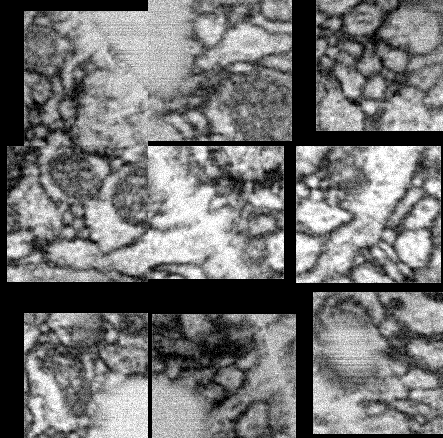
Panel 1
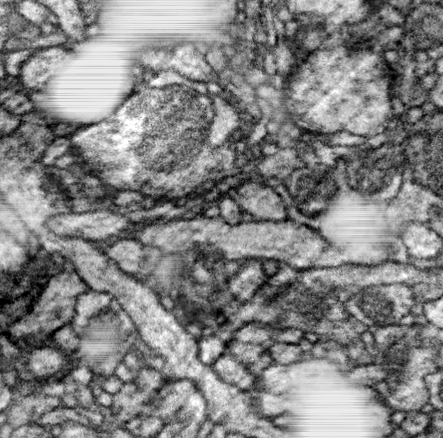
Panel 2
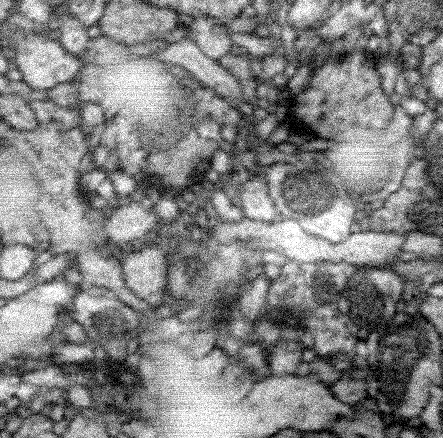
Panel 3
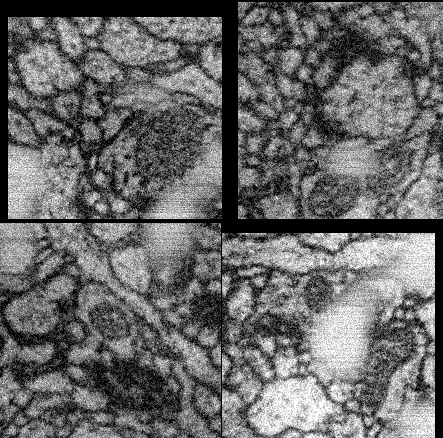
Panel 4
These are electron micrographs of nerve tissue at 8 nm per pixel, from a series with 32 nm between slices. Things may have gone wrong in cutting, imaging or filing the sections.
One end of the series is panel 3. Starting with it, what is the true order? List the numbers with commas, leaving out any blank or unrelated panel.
3, 4, 1, 2

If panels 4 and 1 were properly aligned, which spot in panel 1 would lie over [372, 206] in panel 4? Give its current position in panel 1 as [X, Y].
[91, 215]

